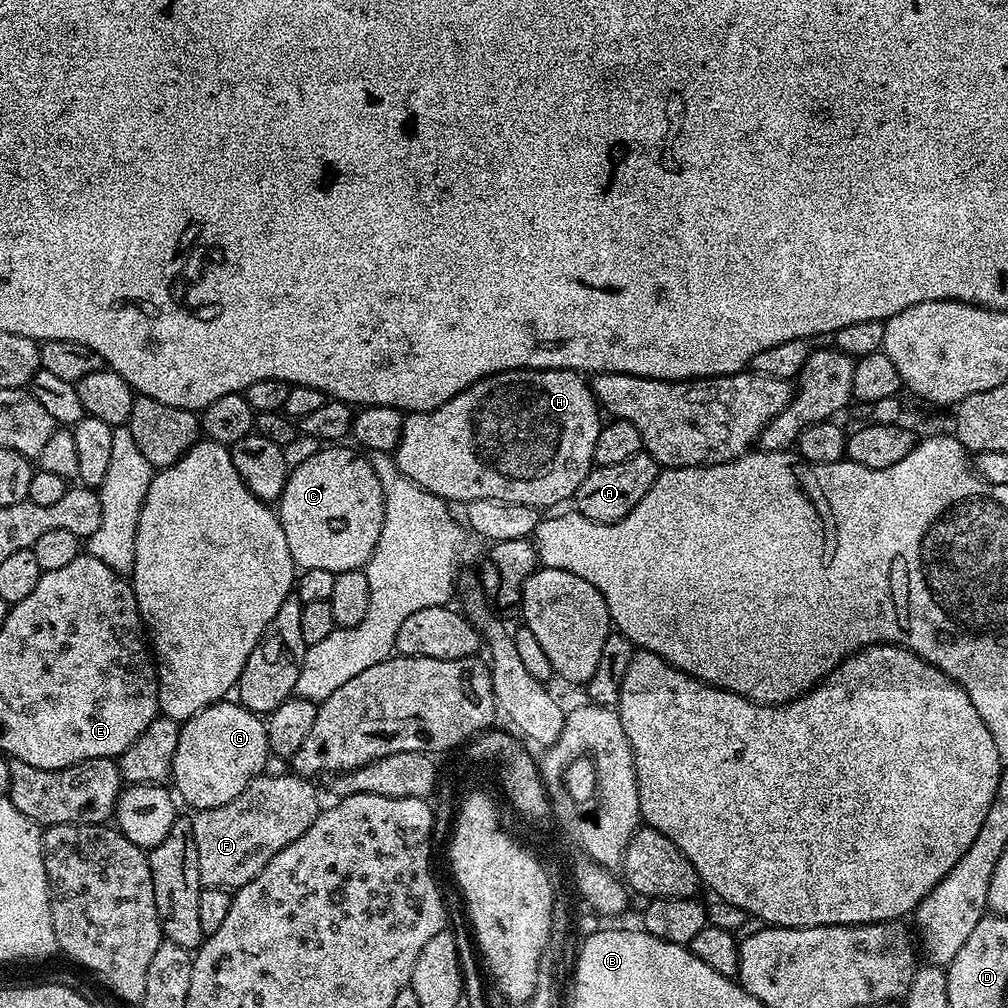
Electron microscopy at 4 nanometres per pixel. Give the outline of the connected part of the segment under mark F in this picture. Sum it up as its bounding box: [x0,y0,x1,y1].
[191,774,322,890]

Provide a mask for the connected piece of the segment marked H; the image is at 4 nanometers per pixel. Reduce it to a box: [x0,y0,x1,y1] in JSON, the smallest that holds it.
[394,368,602,510]

